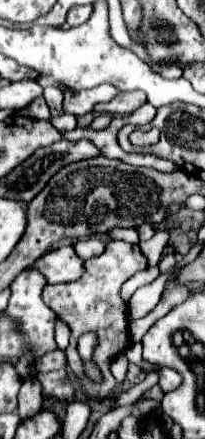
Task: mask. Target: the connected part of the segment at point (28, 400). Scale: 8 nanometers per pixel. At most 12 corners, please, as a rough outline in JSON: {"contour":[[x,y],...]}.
{"contour":[[24,378],[18,394],[22,420],[42,409],[42,387]]}

